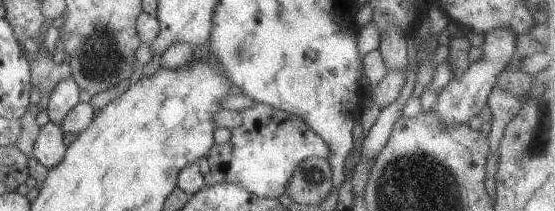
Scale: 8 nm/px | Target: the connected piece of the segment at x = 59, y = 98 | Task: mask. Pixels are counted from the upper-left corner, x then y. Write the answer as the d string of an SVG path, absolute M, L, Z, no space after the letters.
M72 76L61 80L51 93L47 114L51 123L61 124L65 116L79 103L80 89Z

